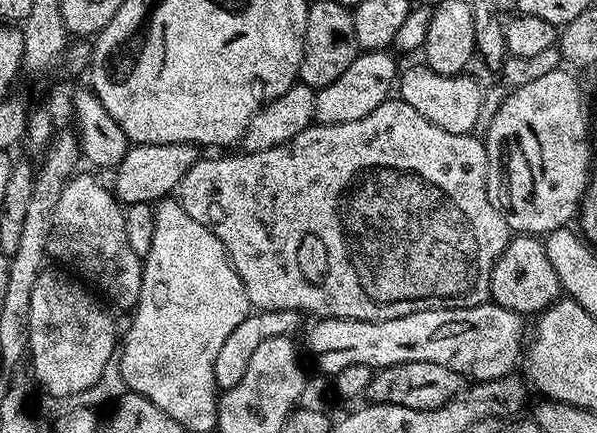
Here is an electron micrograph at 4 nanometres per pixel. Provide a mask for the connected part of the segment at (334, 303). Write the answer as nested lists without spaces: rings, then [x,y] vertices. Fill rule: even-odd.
[[[389,97],[382,105],[378,105],[378,109],[374,109],[374,113],[366,113],[366,117],[361,117],[359,121],[346,121],[342,125],[313,125],[305,129],[302,133],[298,133],[298,137],[294,137],[291,143],[283,143],[274,149],[262,149],[262,153],[239,153],[240,155],[228,155],[232,153],[224,153],[221,159],[204,159],[197,158],[194,165],[190,165],[190,169],[186,173],[186,177],[182,177],[178,188],[178,201],[182,205],[182,209],[186,209],[186,213],[190,213],[190,217],[194,217],[194,221],[198,221],[198,225],[206,225],[206,229],[210,229],[210,233],[214,233],[214,237],[218,237],[218,241],[222,241],[222,245],[228,254],[228,260],[232,263],[232,268],[238,273],[238,277],[242,281],[242,285],[246,289],[246,297],[249,304],[253,308],[256,307],[260,311],[305,311],[306,314],[312,315],[316,319],[357,319],[358,321],[386,321],[394,317],[406,317],[406,313],[418,313],[426,309],[454,309],[455,307],[473,307],[474,305],[482,305],[489,302],[492,290],[490,289],[490,277],[494,265],[500,259],[501,253],[506,249],[510,238],[510,228],[506,225],[506,221],[502,217],[502,213],[498,213],[498,209],[494,209],[494,205],[490,205],[490,197],[486,189],[486,177],[488,176],[488,154],[484,148],[483,138],[477,137],[475,134],[469,133],[459,135],[458,133],[446,133],[446,129],[438,129],[438,125],[434,125],[430,121],[426,121],[426,117],[422,117],[422,113],[418,113],[418,109],[406,105],[403,99],[399,97]],[[310,242],[316,243],[324,253],[322,265],[318,275],[310,275],[306,271],[296,271],[296,265],[302,261],[302,255],[306,245]]]

